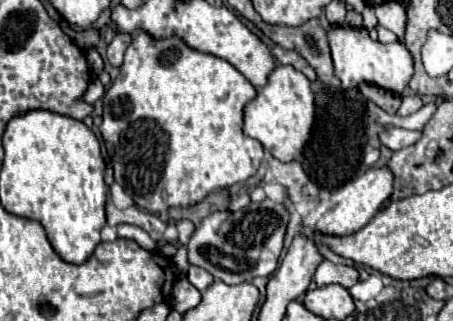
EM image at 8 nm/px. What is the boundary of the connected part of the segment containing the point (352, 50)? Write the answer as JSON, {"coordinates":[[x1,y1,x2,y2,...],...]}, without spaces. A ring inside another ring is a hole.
{"coordinates":[[333,26,329,30,329,44,335,54,333,56,333,68,335,76,341,80,341,86,355,88,361,80,367,80,371,84,377,84,385,90,391,90,395,94,401,94,401,90,407,86,411,74,413,74,413,58,405,44,393,42,393,44,381,44,373,42,365,28,345,28,345,26]]}

